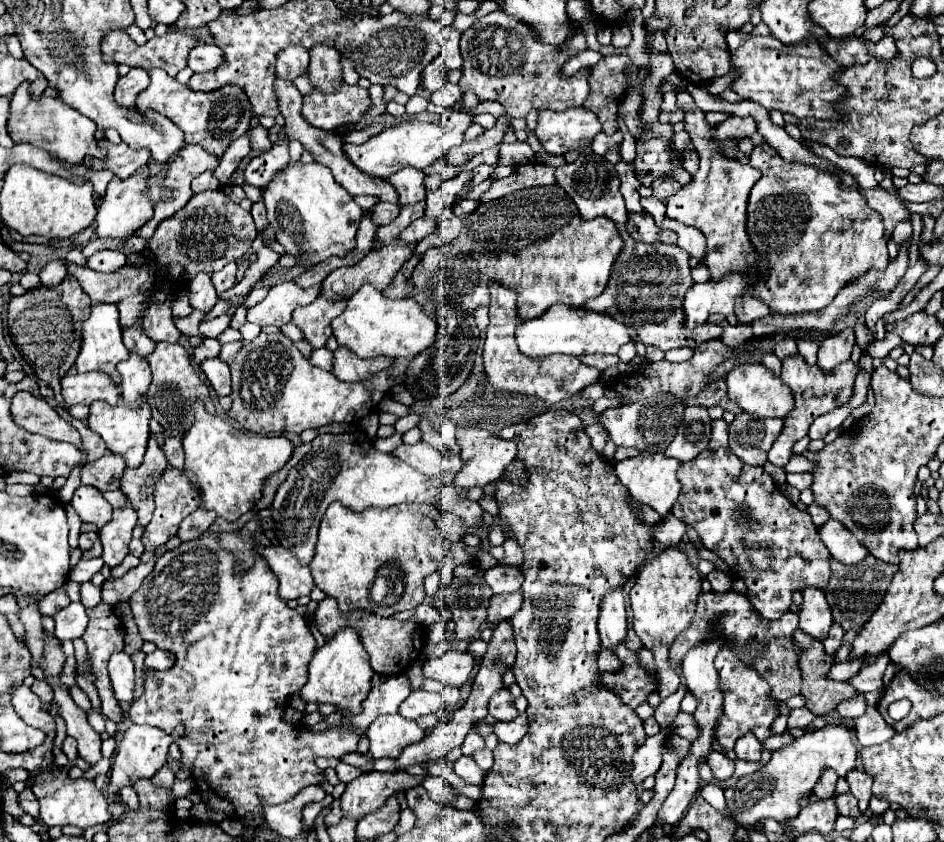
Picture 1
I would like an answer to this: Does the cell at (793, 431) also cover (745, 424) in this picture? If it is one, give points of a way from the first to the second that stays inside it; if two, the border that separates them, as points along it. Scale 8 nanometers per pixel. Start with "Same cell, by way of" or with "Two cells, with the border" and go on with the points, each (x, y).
Two cells, with the border (768, 461), (768, 452), (773, 447), (775, 440), (777, 440), (777, 438), (781, 435), (781, 432), (783, 431), (784, 419)

